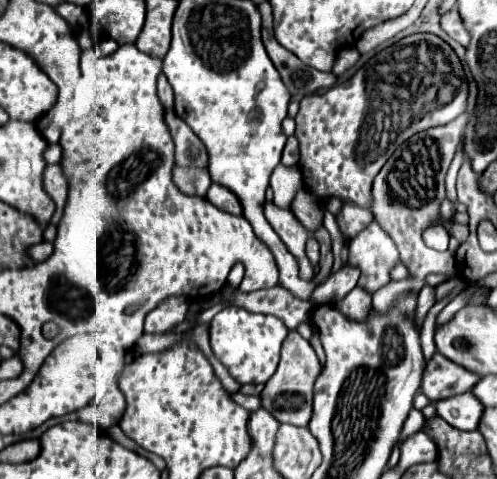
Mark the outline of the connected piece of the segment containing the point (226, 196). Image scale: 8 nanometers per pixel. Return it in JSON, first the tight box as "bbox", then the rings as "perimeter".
{"bbox":[206,184,242,214],"perimeter":[[[212,184],[206,198],[216,206],[216,208],[222,208],[230,214],[242,214],[242,206],[238,202],[238,198],[224,186],[218,186],[218,184]]]}

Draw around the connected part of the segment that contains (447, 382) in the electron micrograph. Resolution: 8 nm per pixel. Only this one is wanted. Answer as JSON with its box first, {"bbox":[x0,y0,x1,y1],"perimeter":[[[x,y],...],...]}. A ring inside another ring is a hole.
{"bbox":[420,352,478,402],"perimeter":[[[436,352],[426,362],[420,390],[428,396],[428,400],[438,402],[442,398],[452,398],[456,394],[470,392],[478,380],[478,374],[466,370],[464,366],[456,366],[454,362]]]}

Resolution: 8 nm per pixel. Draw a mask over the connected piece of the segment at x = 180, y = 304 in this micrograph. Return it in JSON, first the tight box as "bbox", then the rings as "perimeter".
{"bbox":[144,296,188,334],"perimeter":[[[184,296],[168,298],[146,316],[144,332],[146,334],[166,334],[178,324],[182,324],[186,320],[186,314],[188,314],[188,302]]]}

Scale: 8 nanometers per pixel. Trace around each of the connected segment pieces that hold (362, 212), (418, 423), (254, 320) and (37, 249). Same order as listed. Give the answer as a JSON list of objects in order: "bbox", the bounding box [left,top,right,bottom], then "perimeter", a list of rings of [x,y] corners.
[{"bbox":[336,202,372,238],"perimeter":[[[344,202],[340,214],[336,216],[338,228],[346,238],[354,238],[360,230],[364,230],[372,222],[372,212],[362,206],[354,206],[352,202]]]},{"bbox":[400,410,424,440],"perimeter":[[[412,410],[404,422],[404,428],[402,428],[402,434],[400,434],[400,440],[406,440],[410,436],[414,436],[416,432],[422,430],[422,424],[424,424],[424,416],[420,410]]]},{"bbox":[210,308,288,384],"perimeter":[[[224,308],[210,322],[210,346],[214,356],[226,366],[230,376],[240,384],[264,384],[276,372],[280,346],[288,334],[284,322],[276,316],[252,314],[244,308]]]},{"bbox":[30,242,52,262],"perimeter":[[[40,242],[38,246],[30,246],[30,258],[34,258],[36,262],[46,260],[52,254],[52,244],[50,242]]]}]

